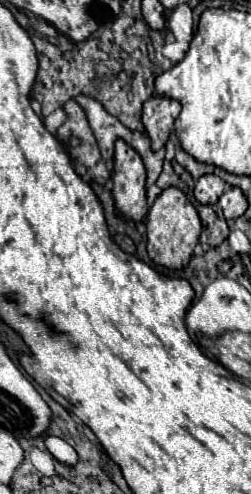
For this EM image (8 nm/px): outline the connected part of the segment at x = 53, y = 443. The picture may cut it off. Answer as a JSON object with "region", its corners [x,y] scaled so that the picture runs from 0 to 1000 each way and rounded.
{"region":[[[223,883],[171,885],[179,905],[243,937],[287,945],[311,935],[311,919],[267,895]]]}

